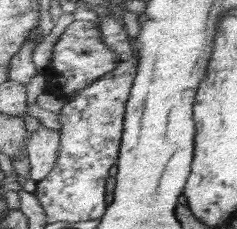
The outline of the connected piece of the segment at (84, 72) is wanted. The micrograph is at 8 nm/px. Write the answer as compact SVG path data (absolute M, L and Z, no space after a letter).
M92 21L71 22L52 49L52 65L46 91L64 99L99 81L119 68L119 55L104 42L102 29Z

